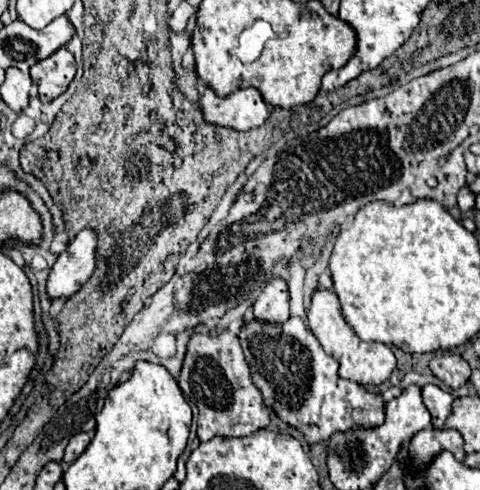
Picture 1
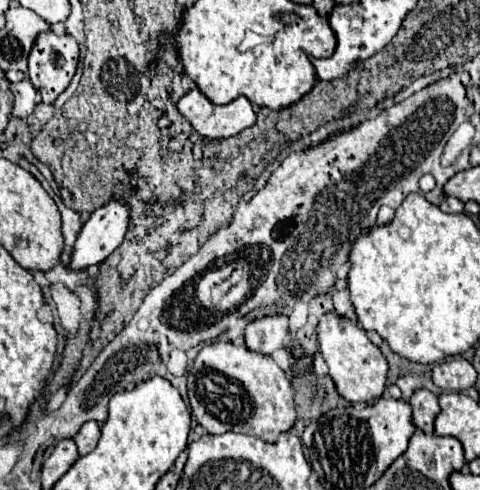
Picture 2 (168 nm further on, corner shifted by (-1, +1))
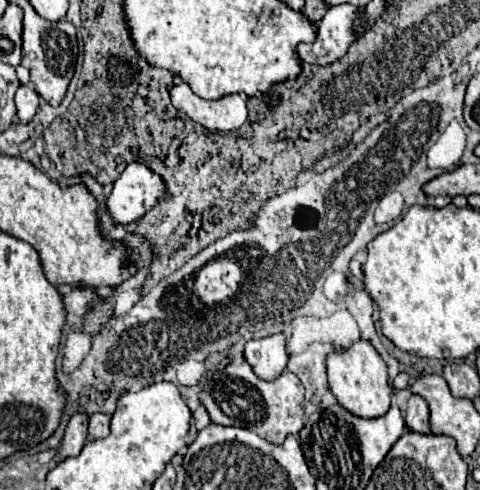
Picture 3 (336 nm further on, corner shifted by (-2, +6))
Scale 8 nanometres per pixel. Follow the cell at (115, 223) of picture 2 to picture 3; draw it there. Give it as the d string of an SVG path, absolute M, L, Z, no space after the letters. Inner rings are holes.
M130 163L108 195L108 209L116 223L134 223L166 193L166 183L144 163Z

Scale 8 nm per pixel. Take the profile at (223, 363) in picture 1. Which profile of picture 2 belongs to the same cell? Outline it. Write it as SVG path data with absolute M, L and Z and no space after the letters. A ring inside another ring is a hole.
M213 342L201 348L193 366L187 370L187 394L195 420L207 434L225 434L229 430L275 442L295 422L291 378L273 362L273 358L249 350L245 344Z

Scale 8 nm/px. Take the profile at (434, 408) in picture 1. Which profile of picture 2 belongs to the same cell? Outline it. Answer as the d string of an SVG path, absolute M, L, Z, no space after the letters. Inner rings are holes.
M415 390L415 394L411 396L411 406L413 406L413 422L419 430L423 430L425 434L433 434L433 422L437 418L437 414L441 412L441 406L437 402L437 394L433 394L431 390Z

